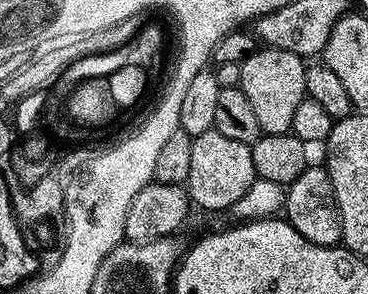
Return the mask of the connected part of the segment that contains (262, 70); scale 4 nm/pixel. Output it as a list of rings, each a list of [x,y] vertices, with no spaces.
[[[271,46],[255,49],[240,64],[240,80],[237,86],[242,89],[244,96],[252,103],[252,108],[259,122],[263,134],[289,134],[292,128],[292,115],[296,112],[296,107],[304,101],[306,97],[306,85],[304,76],[306,75],[307,63],[296,52],[284,52]]]

